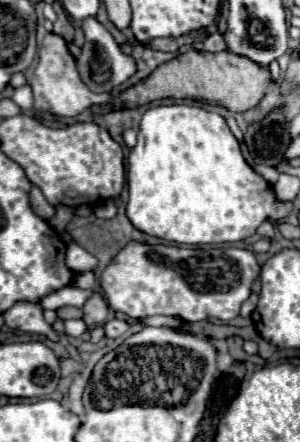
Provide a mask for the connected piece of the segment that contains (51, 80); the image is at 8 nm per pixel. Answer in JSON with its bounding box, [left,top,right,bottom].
[29,33,111,117]

